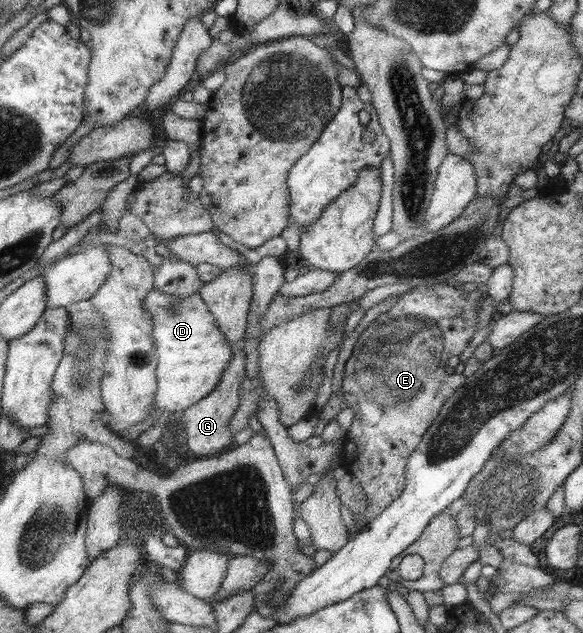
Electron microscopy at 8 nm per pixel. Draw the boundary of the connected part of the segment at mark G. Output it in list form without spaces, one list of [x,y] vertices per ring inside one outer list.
[[[236,345],[230,364],[222,372],[220,380],[212,388],[212,391],[179,413],[184,430],[184,443],[195,456],[203,455],[203,457],[209,457],[212,454],[214,455],[214,453],[218,454],[220,451],[224,451],[224,447],[230,445],[233,434],[228,429],[228,420],[232,417],[234,410],[238,408],[238,402],[240,402],[239,392],[241,391],[240,384],[244,380],[244,350],[240,348],[240,345]]]

